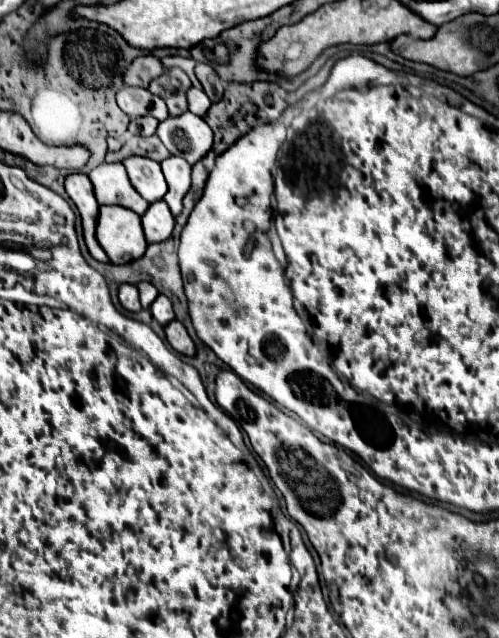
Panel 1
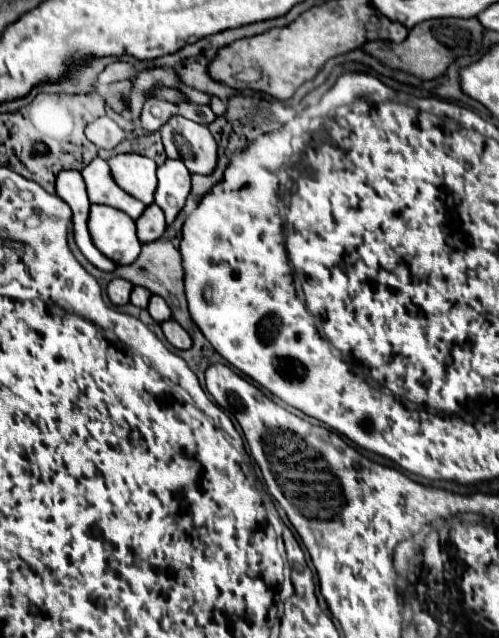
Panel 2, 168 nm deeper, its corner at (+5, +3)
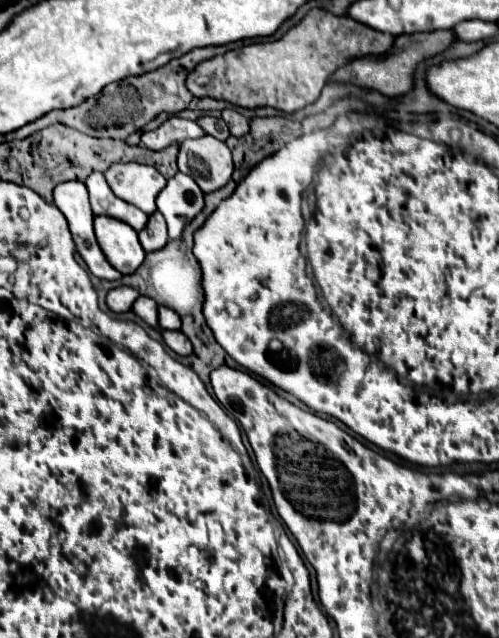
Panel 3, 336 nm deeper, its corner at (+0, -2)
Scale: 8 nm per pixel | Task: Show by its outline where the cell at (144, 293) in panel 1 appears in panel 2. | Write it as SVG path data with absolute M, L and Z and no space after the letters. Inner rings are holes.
M135 286L135 288L133 288L133 292L131 292L131 304L139 306L139 308L147 308L149 298L151 298L151 292L149 292L147 288Z

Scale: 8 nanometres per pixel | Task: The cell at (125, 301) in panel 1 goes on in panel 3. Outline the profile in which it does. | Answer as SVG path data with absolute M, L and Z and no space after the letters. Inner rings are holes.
M122 285L122 287L116 287L116 289L108 291L106 303L114 313L122 313L122 311L128 311L132 307L132 303L138 299L138 295L140 293L136 289Z

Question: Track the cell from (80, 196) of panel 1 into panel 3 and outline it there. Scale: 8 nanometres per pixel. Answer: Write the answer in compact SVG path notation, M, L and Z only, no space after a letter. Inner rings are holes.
M66 181L54 189L54 203L64 213L70 225L72 239L80 257L86 261L92 275L100 279L120 279L122 275L106 261L96 237L94 237L94 215L88 203L86 185L80 181Z

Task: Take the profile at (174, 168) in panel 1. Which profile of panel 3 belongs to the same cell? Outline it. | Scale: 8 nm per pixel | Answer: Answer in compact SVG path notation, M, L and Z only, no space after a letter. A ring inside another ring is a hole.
M176 173L168 179L166 187L158 193L156 205L168 223L170 239L178 239L184 225L194 219L204 207L204 193L196 181L184 173Z

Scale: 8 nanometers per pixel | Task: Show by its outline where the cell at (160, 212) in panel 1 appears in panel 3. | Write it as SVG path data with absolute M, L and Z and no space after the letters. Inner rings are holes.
M154 211L146 223L146 229L140 231L140 243L144 251L158 251L168 243L168 233L166 233L166 221L162 213Z

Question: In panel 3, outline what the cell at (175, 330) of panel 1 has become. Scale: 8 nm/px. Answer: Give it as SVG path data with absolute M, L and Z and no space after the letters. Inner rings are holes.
M162 331L164 343L178 355L190 355L192 353L192 345L188 341L188 337L182 331Z

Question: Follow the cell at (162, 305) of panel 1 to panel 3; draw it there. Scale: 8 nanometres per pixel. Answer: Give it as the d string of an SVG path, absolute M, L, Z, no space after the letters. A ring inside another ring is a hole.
M160 307L158 309L158 325L160 325L160 329L180 329L180 317L172 309Z

